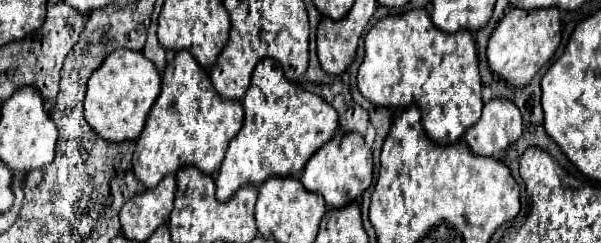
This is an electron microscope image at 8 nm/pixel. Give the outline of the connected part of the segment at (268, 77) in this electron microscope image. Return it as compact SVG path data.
M272 58L256 64L242 106L246 112L244 126L230 142L216 178L216 196L222 202L230 200L230 196L246 184L260 186L270 176L284 178L300 174L310 156L324 146L338 128L338 112L320 96L286 80L282 66Z

